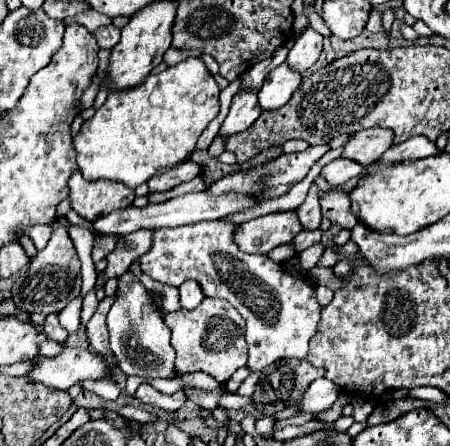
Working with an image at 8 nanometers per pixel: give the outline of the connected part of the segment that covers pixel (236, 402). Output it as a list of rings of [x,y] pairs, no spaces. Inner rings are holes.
[[[231,393],[231,395],[221,395],[219,397],[219,405],[223,407],[223,409],[241,409],[241,407],[245,407],[245,405],[251,405],[253,407],[253,399],[251,397],[241,397],[241,395],[237,395],[237,393]]]

